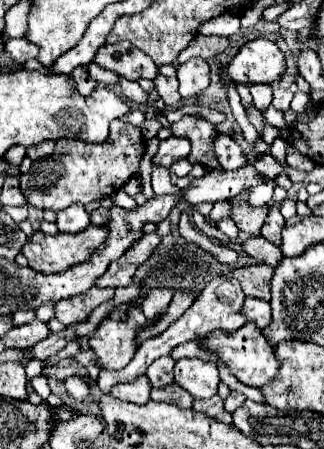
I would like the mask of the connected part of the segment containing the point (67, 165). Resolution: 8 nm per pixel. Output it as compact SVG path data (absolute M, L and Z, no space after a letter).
M116 119L110 123L110 135L104 143L58 139L50 157L34 161L32 167L18 177L20 189L28 205L38 209L62 211L72 203L88 205L96 199L110 197L116 189L120 189L134 175L134 171L140 169L140 157L144 149L146 143L140 129Z

